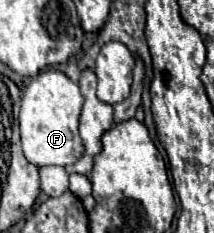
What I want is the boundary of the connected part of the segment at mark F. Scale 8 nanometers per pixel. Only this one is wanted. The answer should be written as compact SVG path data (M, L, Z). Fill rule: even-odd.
M59 70L41 72L37 78L29 82L29 86L23 92L19 128L23 154L31 164L43 168L43 166L69 166L77 162L77 158L83 154L77 130L81 106L83 96L79 92L79 86Z

